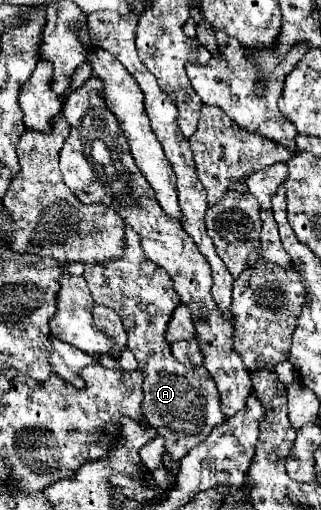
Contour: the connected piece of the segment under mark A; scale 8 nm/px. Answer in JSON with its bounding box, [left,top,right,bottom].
[84,226,224,460]

